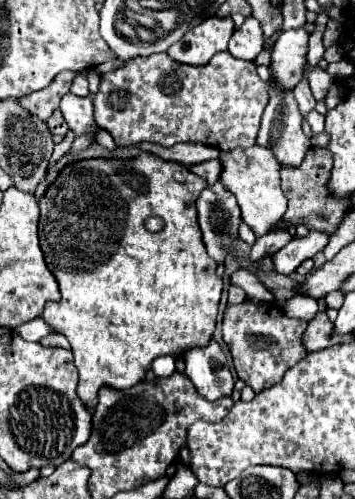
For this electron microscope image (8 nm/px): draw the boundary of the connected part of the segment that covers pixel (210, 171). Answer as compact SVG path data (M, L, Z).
M209 160L209 162L203 162L203 164L197 164L197 166L191 166L191 170L199 176L203 176L207 180L207 184L215 184L219 178L221 178L221 160Z

